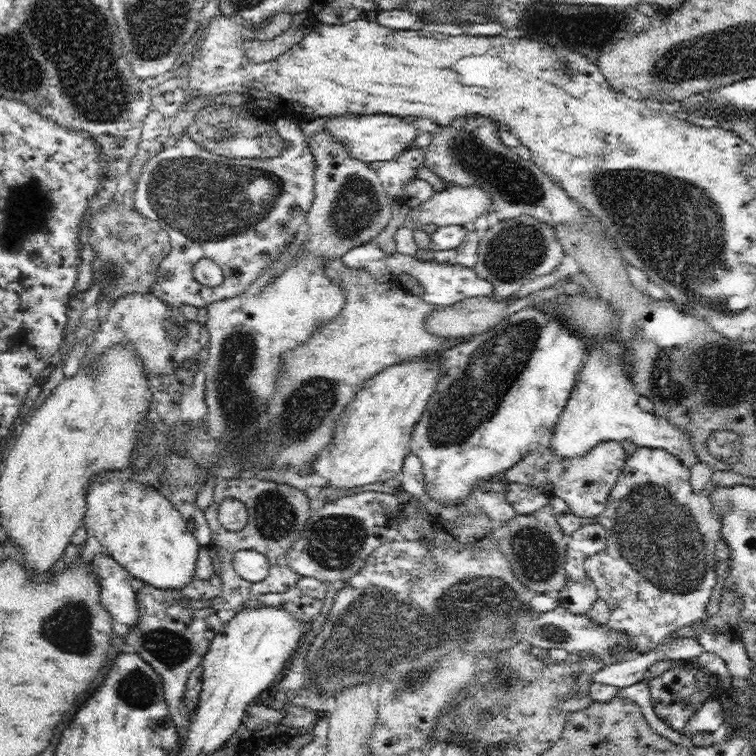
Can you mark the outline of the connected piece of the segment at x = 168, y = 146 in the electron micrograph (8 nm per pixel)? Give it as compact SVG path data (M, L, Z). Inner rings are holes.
M278 118L276 128L286 141L286 148L274 158L221 158L210 150L200 148L185 132L183 137L166 143L156 156L144 163L133 194L134 209L140 215L159 221L162 229L168 232L172 244L170 254L159 264L150 294L178 309L182 304L190 304L198 309L206 307L211 302L247 291L256 284L260 272L287 250L286 246L292 243L304 224L314 200L316 159L309 150L308 140L299 123L290 118ZM202 258L208 258L220 267L224 275L221 286L208 287L194 279L192 268Z

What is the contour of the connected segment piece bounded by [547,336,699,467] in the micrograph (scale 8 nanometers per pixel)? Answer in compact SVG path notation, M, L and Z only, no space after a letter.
M612 336L602 342L589 342L586 360L582 366L582 376L574 384L564 412L547 437L549 448L557 456L572 458L584 456L590 448L600 442L631 440L636 446L661 448L676 455L680 463L691 467L699 458L693 450L690 439L666 417L651 415L638 407L639 394L629 379L621 342Z

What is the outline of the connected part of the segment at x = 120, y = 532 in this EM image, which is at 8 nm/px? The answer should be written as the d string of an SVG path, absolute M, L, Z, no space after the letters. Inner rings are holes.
M133 468L109 470L100 473L87 490L87 509L83 517L85 526L92 530L102 550L123 566L134 578L159 589L181 589L195 577L196 561L201 544L188 528L180 511L166 493L152 486L140 484L132 478Z

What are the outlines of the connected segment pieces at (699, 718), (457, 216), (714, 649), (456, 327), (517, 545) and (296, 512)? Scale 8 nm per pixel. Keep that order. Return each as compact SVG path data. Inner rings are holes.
M710 699L697 710L681 733L690 739L704 733L712 734L725 723L725 720L726 714L722 704L718 700Z
M449 184L442 191L436 191L424 204L411 208L408 214L420 225L470 227L478 216L488 214L490 203L488 193L479 186Z
M703 631L696 639L701 643L703 651L717 654L725 661L734 678L750 678L755 664L748 657L744 643L734 634Z
M488 296L469 297L457 304L437 308L432 314L428 314L424 327L432 335L439 337L469 339L494 328L502 318L508 317L508 308L513 302L514 299L500 301Z
M550 505L529 515L515 514L514 518L498 526L493 532L493 543L510 563L512 572L529 590L556 594L566 584L566 535Z
M249 475L234 478L217 476L214 484L214 498L209 507L205 508L204 517L211 528L211 542L208 544L208 550L214 572L221 580L221 592L211 599L190 599L187 603L188 607L190 609L205 608L209 605L215 611L232 610L238 606L246 606L248 601L254 602L254 599L258 598L260 594L268 594L268 592L282 594L282 592L288 592L294 588L301 576L288 566L286 555L292 543L298 540L309 519L309 512L311 512L309 499L304 491L270 479L266 480L260 476ZM228 498L240 500L248 509L242 530L230 531L225 529L217 519L221 502ZM251 548L266 556L269 562L268 576L265 576L264 580L260 580L260 582L252 583L249 580L244 580L232 568L234 552L250 550Z

